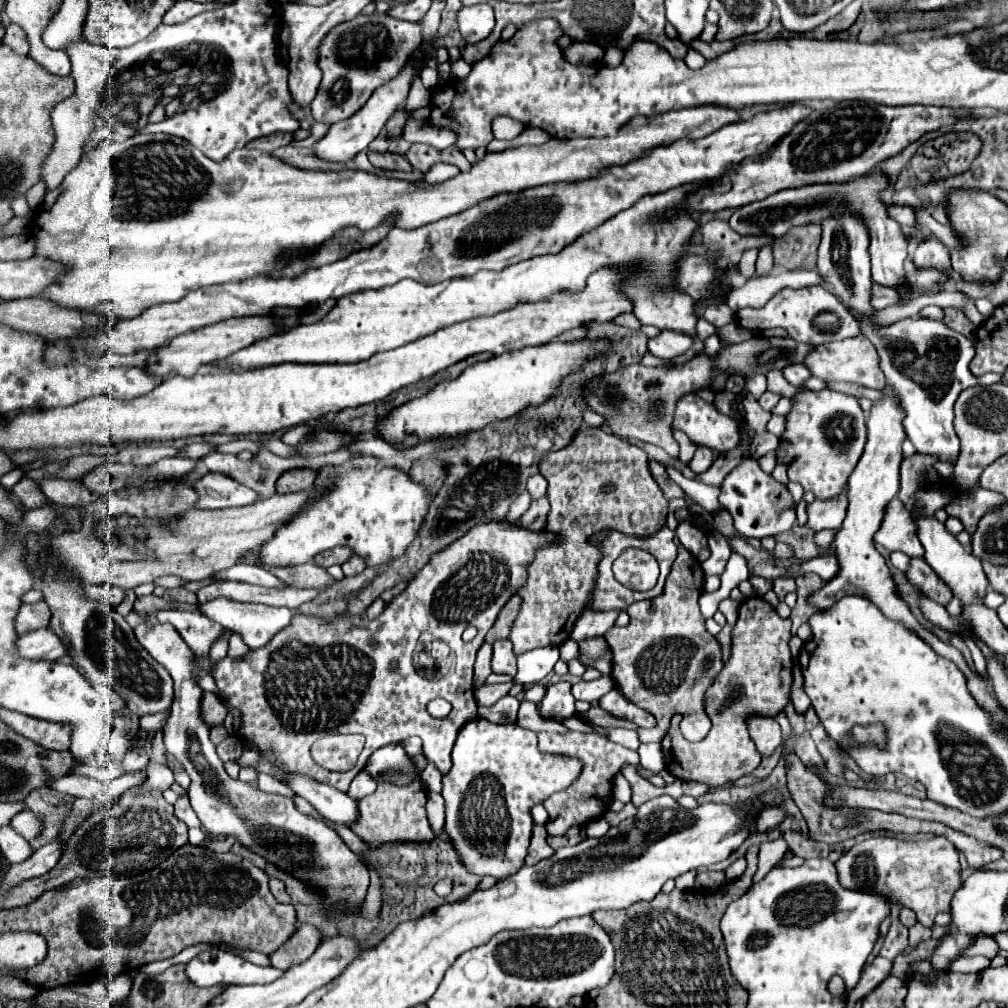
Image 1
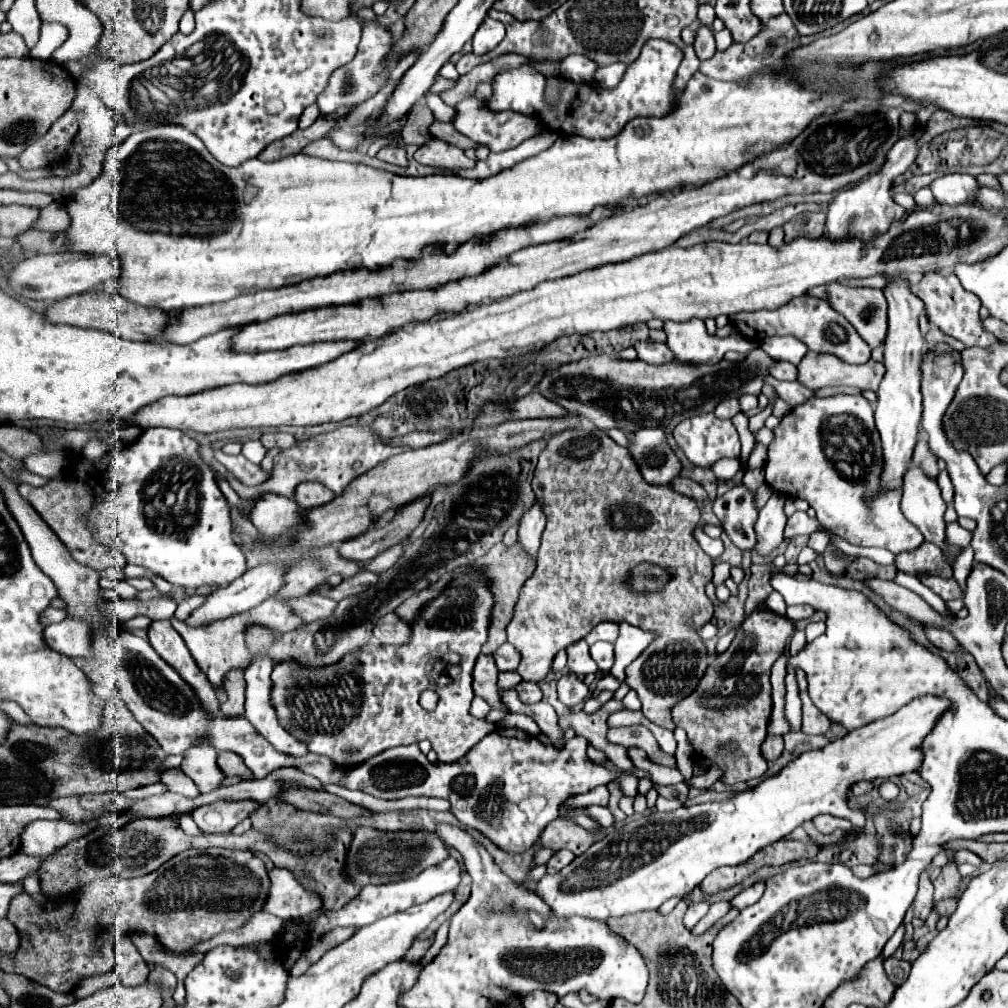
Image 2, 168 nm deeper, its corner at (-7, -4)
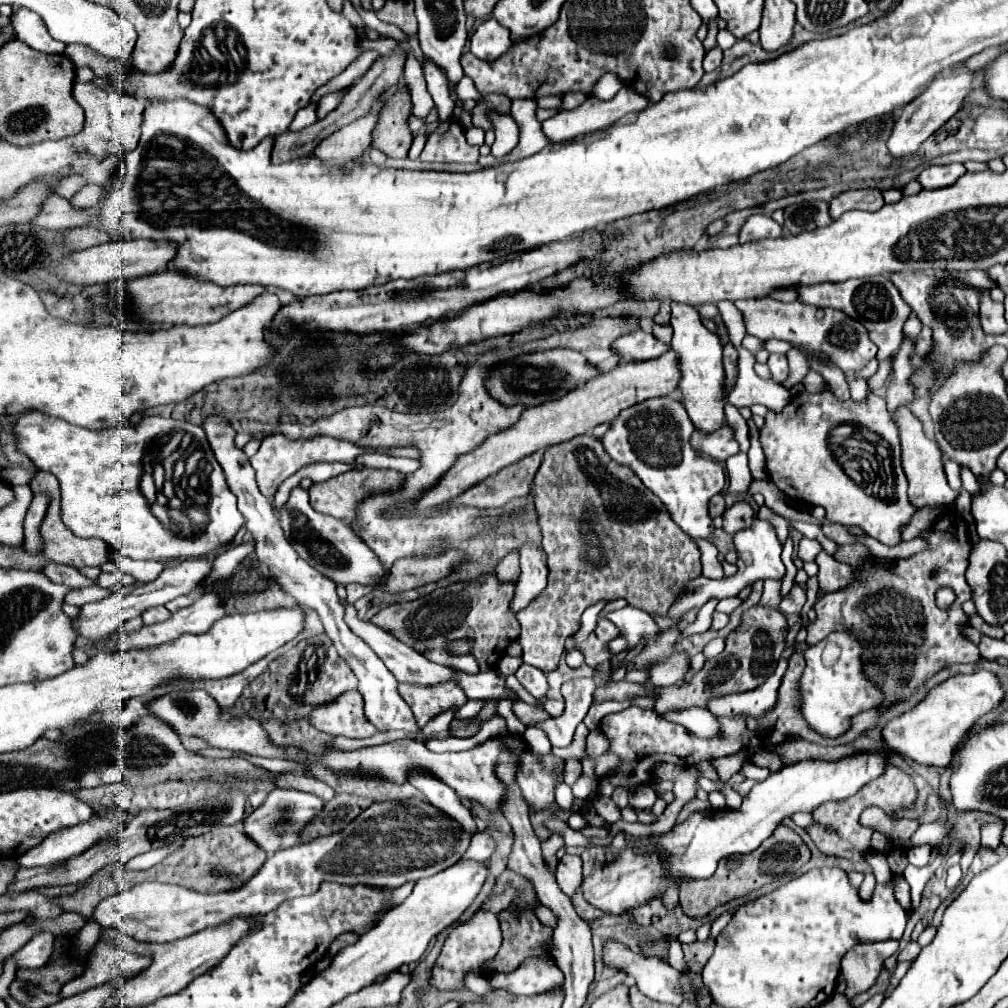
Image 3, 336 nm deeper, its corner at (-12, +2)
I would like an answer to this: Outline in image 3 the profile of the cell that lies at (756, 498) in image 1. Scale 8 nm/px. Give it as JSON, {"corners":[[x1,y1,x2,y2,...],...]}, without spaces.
{"corners":[[739,501,723,513,723,529,727,533,737,533,737,531,749,529,753,523,753,517,755,517,753,507,747,501]]}

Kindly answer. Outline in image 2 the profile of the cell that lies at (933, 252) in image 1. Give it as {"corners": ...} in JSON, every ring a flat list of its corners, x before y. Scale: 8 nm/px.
{"corners":[[926,273,922,277,922,281,918,285,912,285,910,291,916,293,916,297,920,297,924,301,924,311,926,311,926,317,932,325,936,325,942,333,962,341,966,347,988,347,992,343,1000,343,994,335,990,335,988,331,982,329,980,325,980,317,978,317,978,309,980,309,980,301,978,297,968,297,968,293,962,289,962,285,958,283,958,277,956,275,950,275,950,277,942,277,940,273]]}

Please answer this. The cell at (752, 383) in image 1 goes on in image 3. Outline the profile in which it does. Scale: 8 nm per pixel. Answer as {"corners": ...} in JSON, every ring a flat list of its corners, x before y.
{"corners":[[747,419,749,425,749,437,751,437,751,447,749,447,749,469,751,475,755,479,767,479,765,473,765,455,763,455,763,447,759,441,759,429,755,427,753,419]]}

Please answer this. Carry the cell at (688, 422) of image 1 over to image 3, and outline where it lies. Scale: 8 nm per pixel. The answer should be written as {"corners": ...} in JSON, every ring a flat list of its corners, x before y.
{"corners":[[723,421,723,425,713,433,695,429,691,435,691,447,695,451,699,451,701,455,707,455,715,461,725,461,727,457,739,453,739,443,735,439,735,431,733,431,733,427,727,425,727,421]]}

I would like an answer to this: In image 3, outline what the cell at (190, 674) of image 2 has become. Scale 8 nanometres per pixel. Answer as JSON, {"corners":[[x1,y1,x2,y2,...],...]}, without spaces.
{"corners":[[151,607,141,617,143,617,143,623,145,625,155,625,155,623,167,621,171,617,171,611,167,607]]}

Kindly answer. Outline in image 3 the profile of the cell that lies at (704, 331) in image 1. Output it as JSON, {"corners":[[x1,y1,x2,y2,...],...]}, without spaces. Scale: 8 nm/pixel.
{"corners":[[719,303,717,307,721,311,721,319,723,319,725,327,727,327,727,333,731,337,733,345,739,349,741,347,741,341,745,337,745,325,743,325,741,311,733,303]]}

